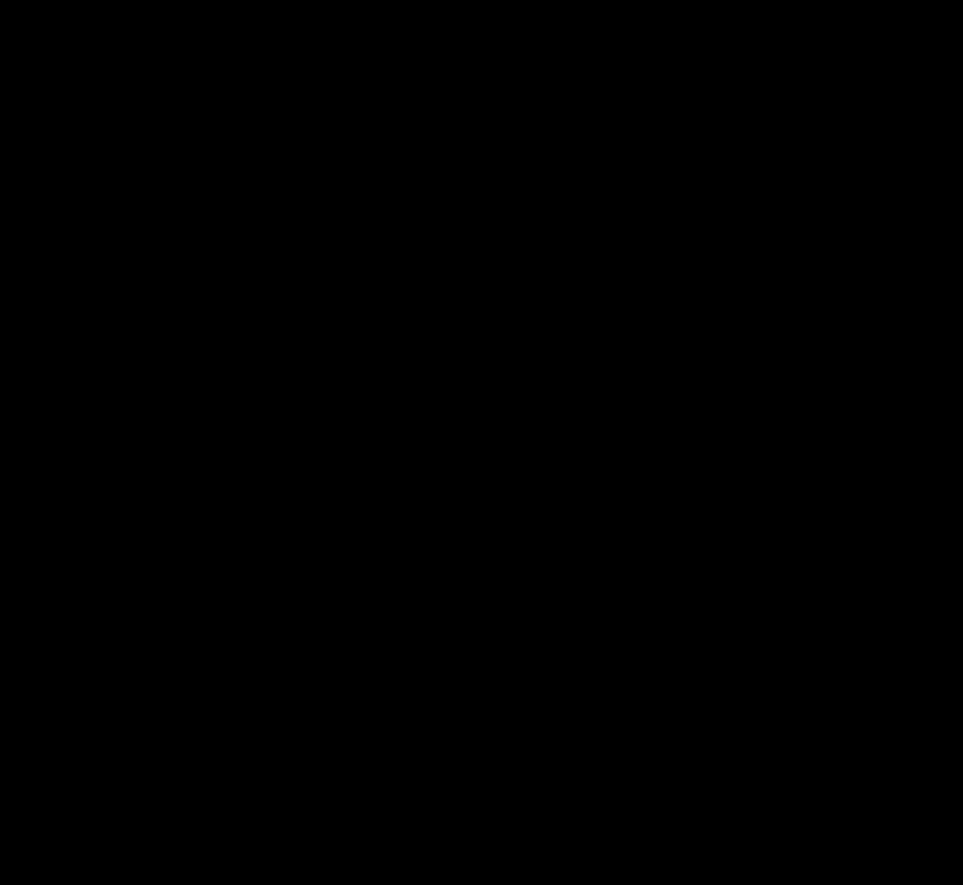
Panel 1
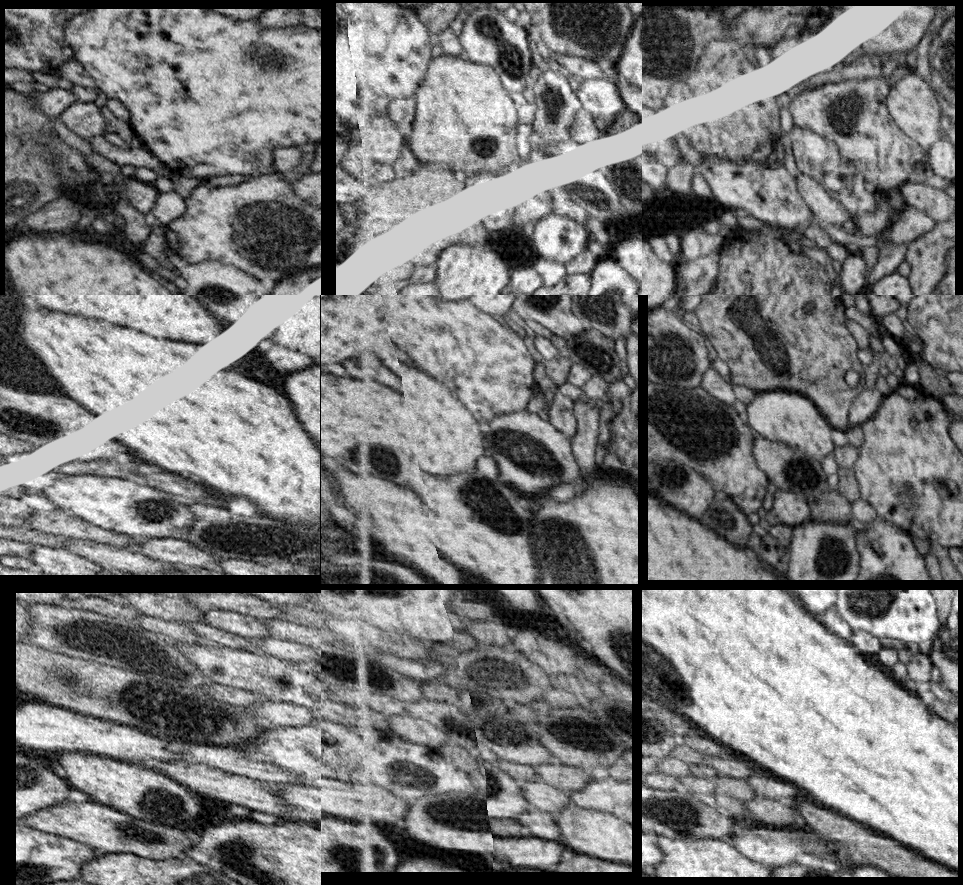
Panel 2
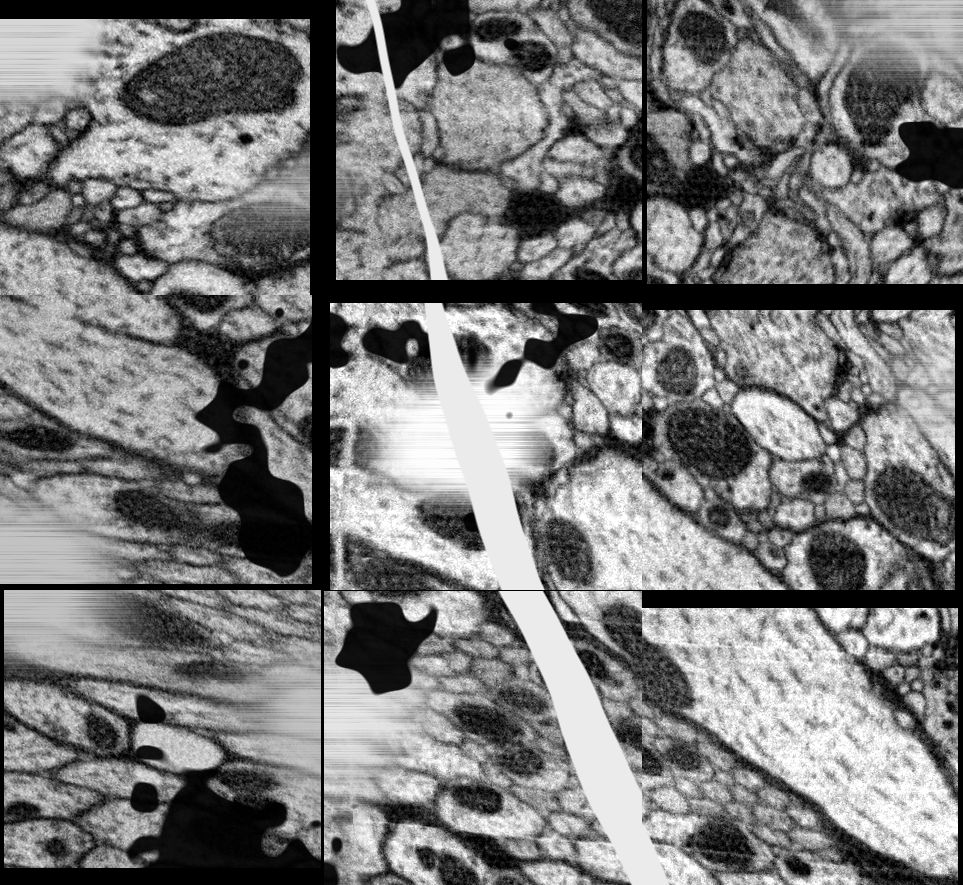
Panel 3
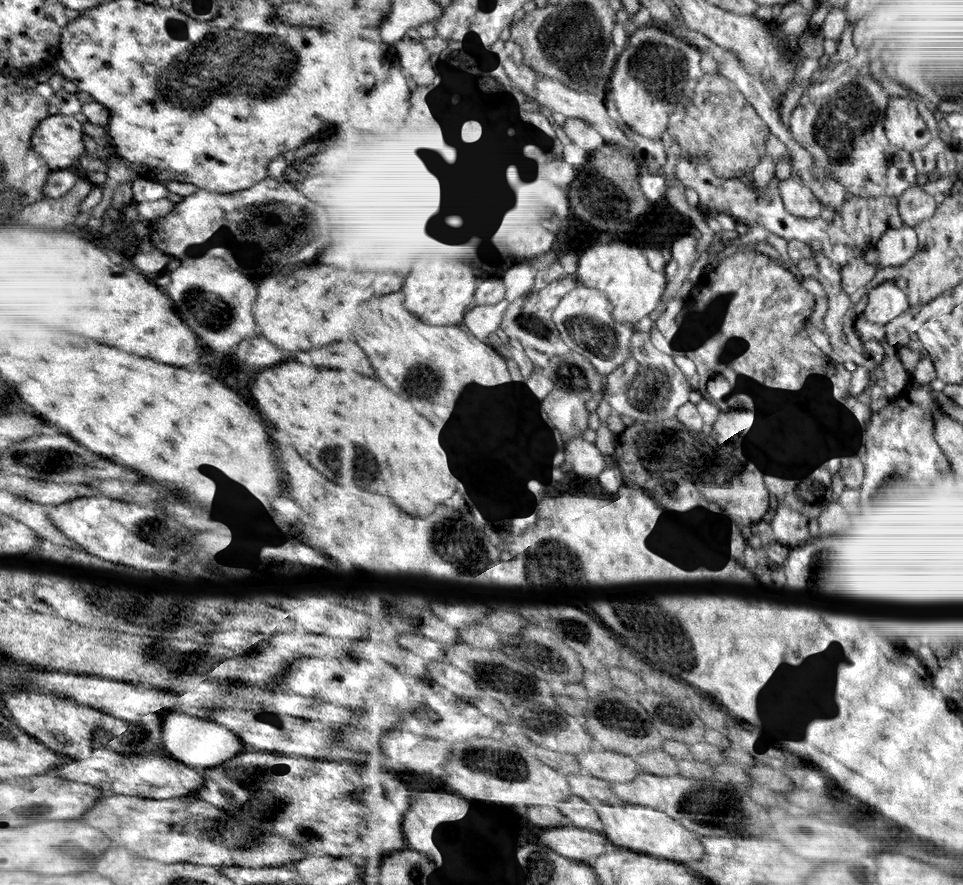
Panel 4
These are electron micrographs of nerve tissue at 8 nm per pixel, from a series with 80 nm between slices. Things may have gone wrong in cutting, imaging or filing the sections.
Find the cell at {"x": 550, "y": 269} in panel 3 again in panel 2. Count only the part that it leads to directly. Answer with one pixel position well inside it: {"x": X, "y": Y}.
{"x": 496, "y": 298}

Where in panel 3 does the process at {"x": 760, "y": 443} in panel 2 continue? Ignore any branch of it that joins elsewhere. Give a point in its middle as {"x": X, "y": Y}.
{"x": 815, "y": 480}

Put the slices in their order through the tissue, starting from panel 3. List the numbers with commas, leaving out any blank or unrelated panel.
3, 4, 2

